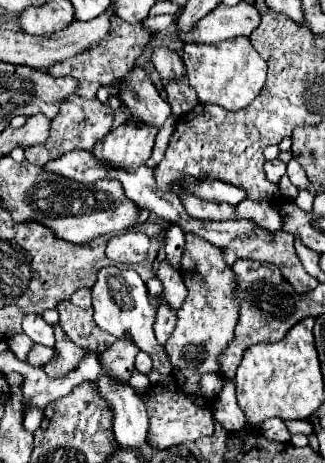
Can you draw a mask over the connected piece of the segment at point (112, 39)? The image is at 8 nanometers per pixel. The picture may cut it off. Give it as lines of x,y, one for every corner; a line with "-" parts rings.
115,17
111,19
111,31
107,33
107,39
101,39
99,43
95,43
95,47
89,47
87,51
83,51
83,55
75,55
75,59
63,59
63,63
55,63
45,71
55,77
75,77
79,81
77,95
83,99
95,99
95,93
101,85
111,85
115,79
127,75
127,71
135,65
135,59
143,53
151,37
153,31
145,29
143,23
127,23

